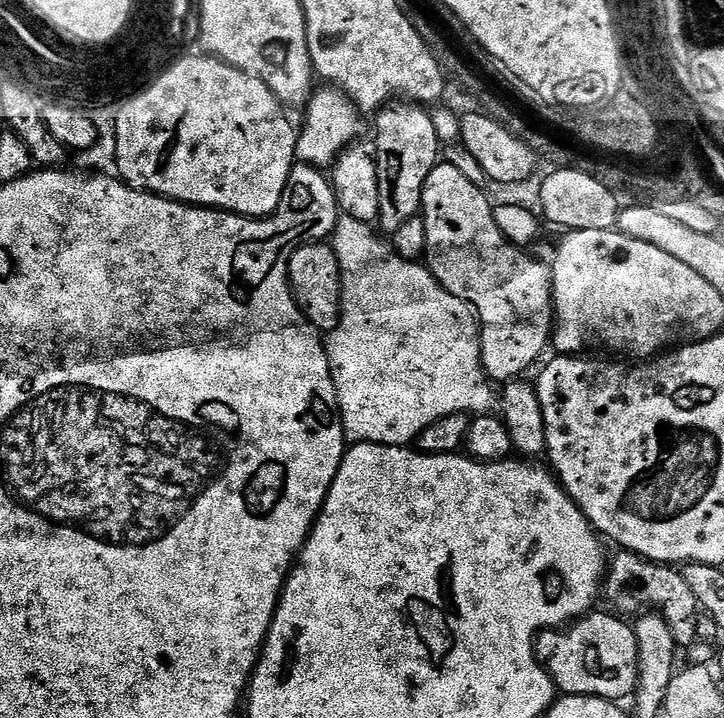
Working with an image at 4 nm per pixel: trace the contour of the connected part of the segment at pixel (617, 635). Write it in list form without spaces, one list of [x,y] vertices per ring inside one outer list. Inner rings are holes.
[[[593,610],[567,630],[545,630],[536,637],[536,659],[548,670],[552,683],[563,695],[600,696],[604,700],[624,702],[627,696],[629,699],[635,693],[638,674],[636,629],[627,619],[608,612]]]

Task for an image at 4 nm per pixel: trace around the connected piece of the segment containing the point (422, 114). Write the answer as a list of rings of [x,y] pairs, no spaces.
[[[390,102],[380,110],[375,120],[374,147],[376,165],[380,170],[378,224],[385,233],[395,234],[399,228],[406,226],[406,222],[410,222],[410,218],[421,215],[426,178],[430,178],[430,170],[434,170],[441,159],[442,143],[434,130],[431,111],[415,102]]]

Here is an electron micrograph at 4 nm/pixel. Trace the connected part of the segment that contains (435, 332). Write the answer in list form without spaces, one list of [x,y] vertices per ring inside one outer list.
[[[341,215],[336,223],[336,231],[330,237],[332,249],[336,251],[340,277],[342,278],[342,306],[338,326],[326,336],[328,361],[332,367],[332,381],[340,407],[340,421],[344,423],[344,434],[349,441],[357,444],[394,444],[408,446],[428,429],[438,418],[446,418],[450,414],[488,414],[494,408],[493,385],[488,379],[483,364],[480,362],[480,326],[478,317],[472,307],[462,298],[450,294],[446,286],[438,282],[432,269],[423,263],[407,260],[397,253],[391,243],[373,225],[362,222],[358,218]]]

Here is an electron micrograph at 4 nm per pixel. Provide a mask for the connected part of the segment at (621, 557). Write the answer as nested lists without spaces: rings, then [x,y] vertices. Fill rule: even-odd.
[[[620,550],[617,553],[613,560],[611,557],[610,567],[602,581],[603,599],[608,599],[617,613],[628,618],[655,610],[670,626],[677,645],[691,646],[697,643],[696,623],[702,615],[702,609],[694,598],[694,593],[690,591],[690,586],[686,586],[683,571],[676,569],[675,572],[674,569],[663,568],[660,564],[647,564],[644,561],[647,559],[641,558],[635,552]]]

